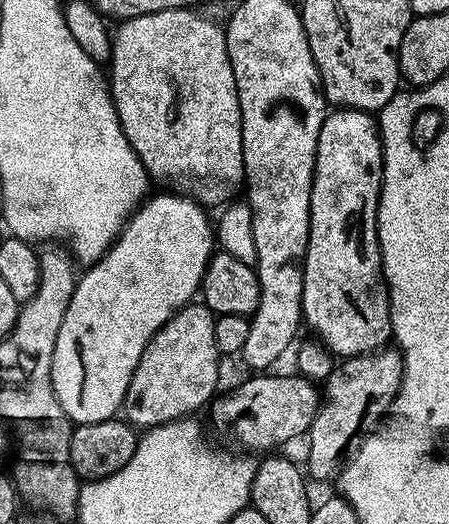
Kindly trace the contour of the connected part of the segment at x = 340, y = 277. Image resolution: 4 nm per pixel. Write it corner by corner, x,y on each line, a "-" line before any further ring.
352,107
332,110
324,114
321,133
317,137
317,153
315,154
315,176
311,178
311,224
307,238
307,252
303,266
303,323
311,326
318,340
335,357
364,355
388,346
391,333
391,292
387,289
387,281
383,278
383,254
379,251
379,194
383,188
383,142
379,136
379,125
376,116
369,111
354,111

